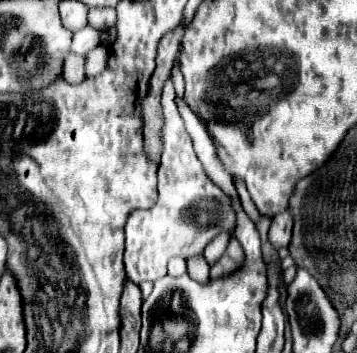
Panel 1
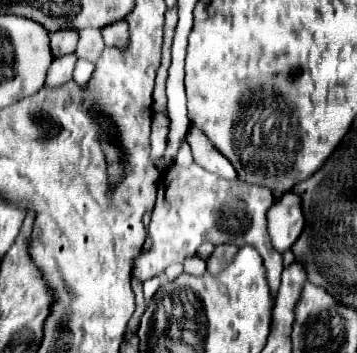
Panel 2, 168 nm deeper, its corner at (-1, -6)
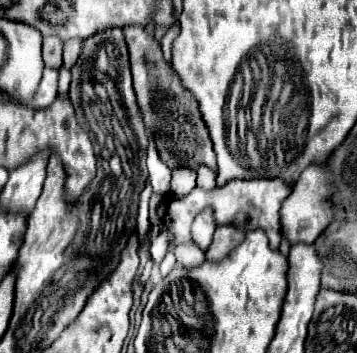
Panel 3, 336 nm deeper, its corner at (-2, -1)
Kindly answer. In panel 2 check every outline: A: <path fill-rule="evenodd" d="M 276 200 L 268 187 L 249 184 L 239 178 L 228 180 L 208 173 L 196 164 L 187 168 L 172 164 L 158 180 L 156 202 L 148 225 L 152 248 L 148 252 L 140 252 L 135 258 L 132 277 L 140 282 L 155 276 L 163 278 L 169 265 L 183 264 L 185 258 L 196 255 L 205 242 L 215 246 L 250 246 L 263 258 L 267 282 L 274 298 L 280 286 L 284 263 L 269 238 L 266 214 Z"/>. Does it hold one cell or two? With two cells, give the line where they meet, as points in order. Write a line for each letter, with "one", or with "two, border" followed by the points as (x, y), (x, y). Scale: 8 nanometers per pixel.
A: one

